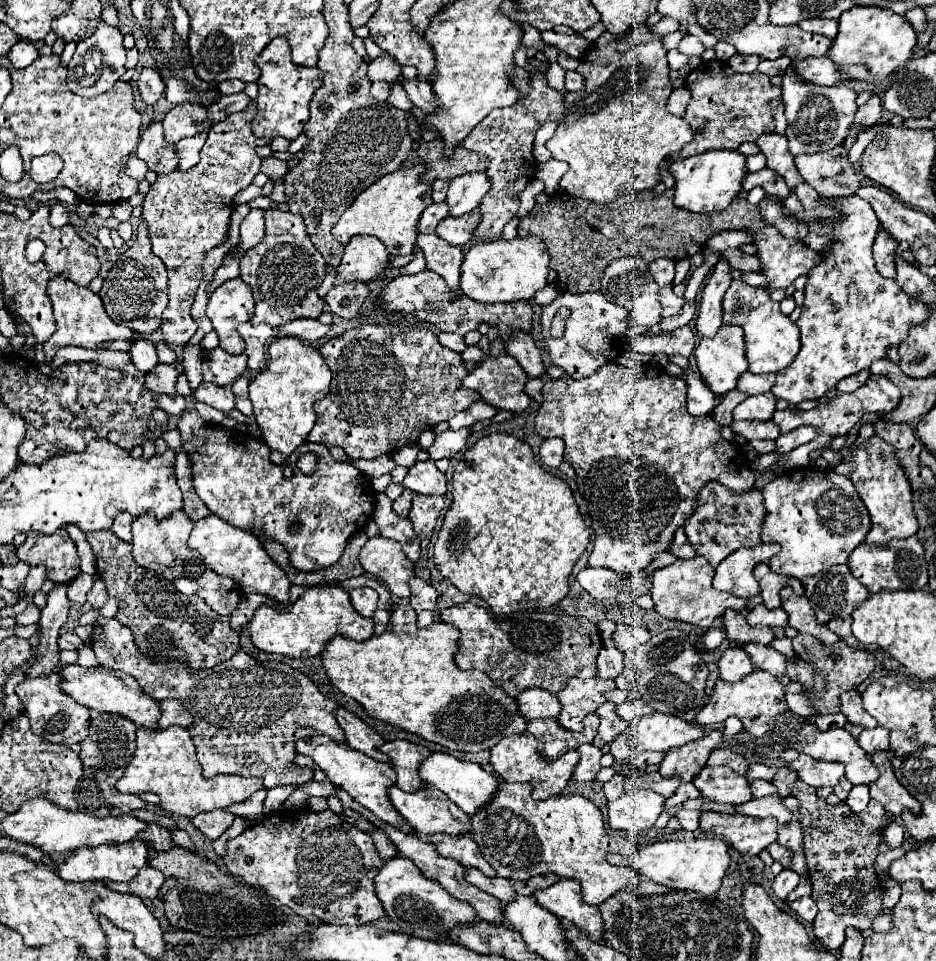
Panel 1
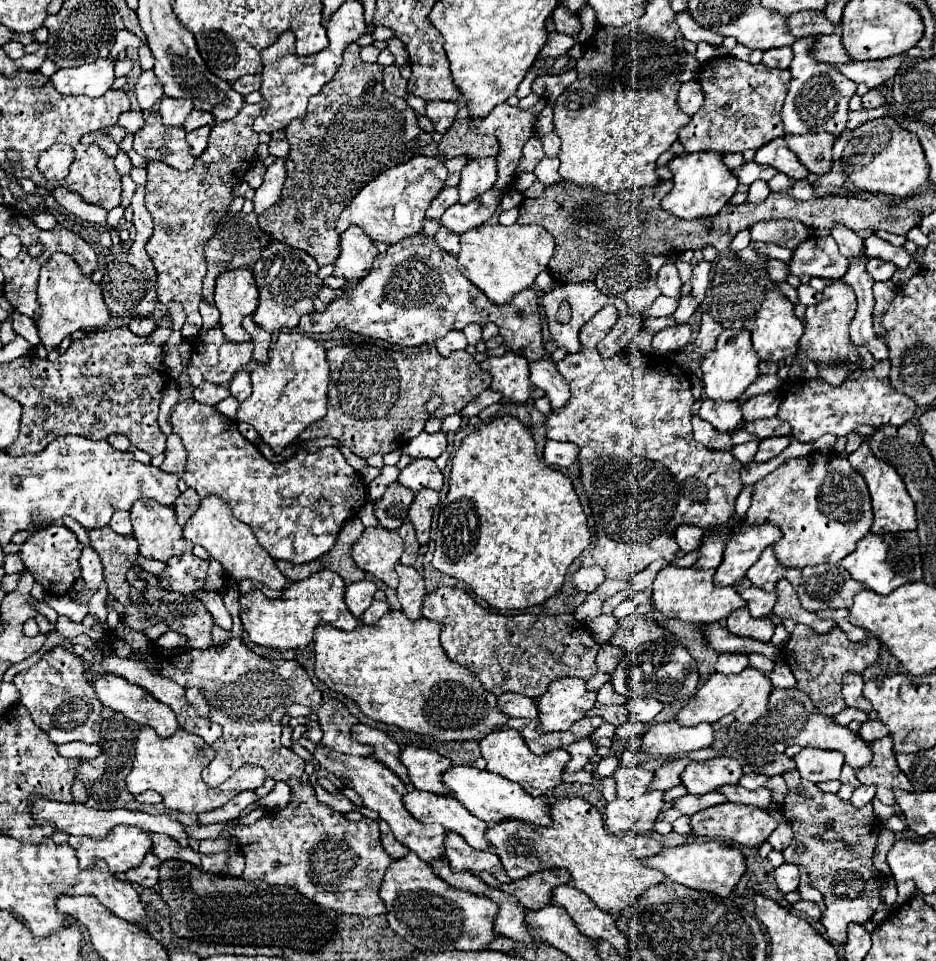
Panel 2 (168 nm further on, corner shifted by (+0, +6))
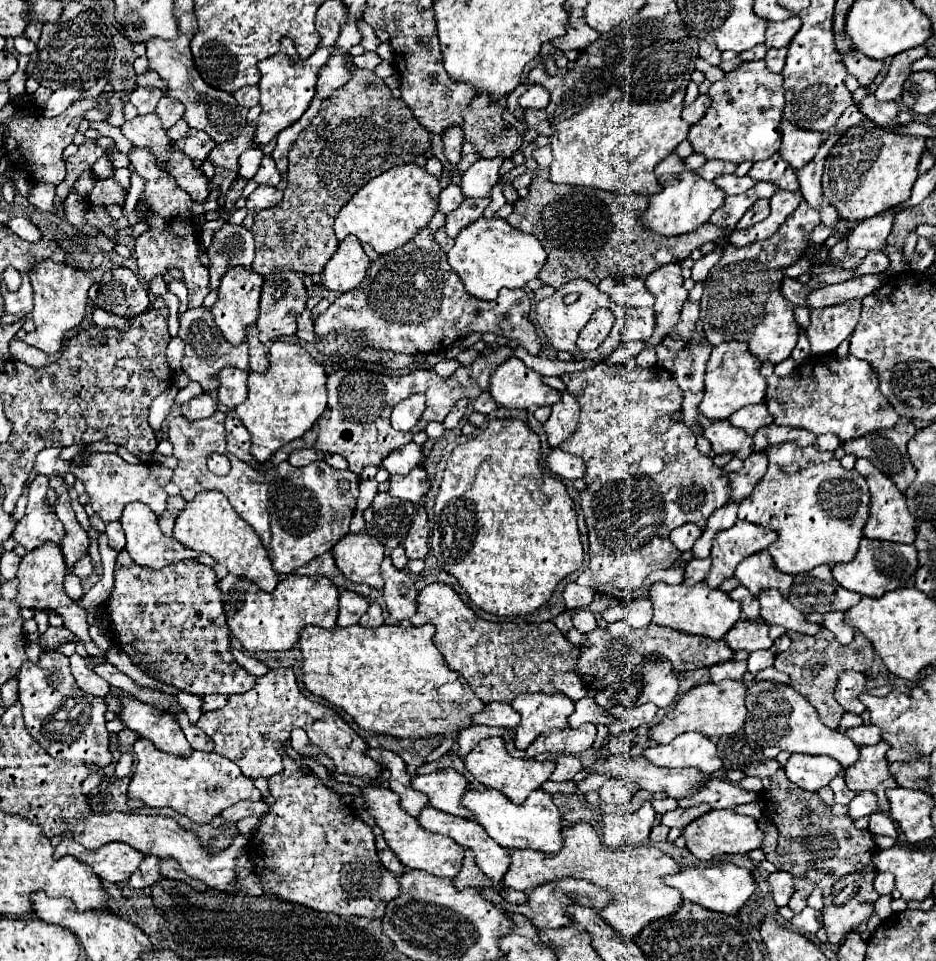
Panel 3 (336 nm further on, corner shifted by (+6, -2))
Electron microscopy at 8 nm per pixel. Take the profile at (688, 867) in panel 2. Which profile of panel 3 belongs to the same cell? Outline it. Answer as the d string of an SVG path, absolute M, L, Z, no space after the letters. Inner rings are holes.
M719 861L719 863L707 865L707 867L681 867L679 873L665 877L665 883L669 887L677 887L685 901L691 901L705 909L727 913L727 915L735 915L755 891L755 881L753 881L751 873L743 867L737 867L727 861Z

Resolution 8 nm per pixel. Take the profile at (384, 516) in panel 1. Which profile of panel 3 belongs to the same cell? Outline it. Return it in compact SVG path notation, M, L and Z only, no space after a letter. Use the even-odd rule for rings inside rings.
M397 545L393 551L391 551L391 561L393 561L393 565L395 565L395 569L405 569L407 567L407 557L405 557L405 549L403 549L403 545Z

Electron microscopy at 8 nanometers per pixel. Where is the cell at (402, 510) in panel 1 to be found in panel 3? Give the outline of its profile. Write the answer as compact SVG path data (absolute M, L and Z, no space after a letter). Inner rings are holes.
M377 493L371 507L365 511L365 533L377 537L387 551L403 543L411 523L415 519L415 505L411 501L397 499L393 495Z

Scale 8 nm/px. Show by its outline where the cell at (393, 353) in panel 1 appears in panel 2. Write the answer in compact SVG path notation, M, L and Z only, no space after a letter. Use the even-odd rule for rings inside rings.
M371 343L337 345L327 351L327 361L331 369L329 411L323 419L309 425L299 439L333 437L363 459L373 453L391 453L419 435L431 417L425 403L433 395L445 397L445 403L433 413L445 419L447 415L459 413L491 385L491 375L485 373L467 351L453 351L443 359L433 345L421 347L419 353L411 349L391 351Z

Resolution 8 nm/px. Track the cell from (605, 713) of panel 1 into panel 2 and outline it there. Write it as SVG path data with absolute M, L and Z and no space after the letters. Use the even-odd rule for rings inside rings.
M597 705L587 715L589 717L599 715L611 725L623 725L627 721L627 707L625 705Z

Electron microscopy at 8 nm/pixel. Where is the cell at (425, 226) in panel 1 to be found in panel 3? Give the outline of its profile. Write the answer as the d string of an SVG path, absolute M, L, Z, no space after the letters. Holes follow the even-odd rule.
M449 183L443 191L441 191L441 203L439 203L439 213L447 215L451 213L453 209L457 209L463 201L463 195L461 195L461 189L457 183Z

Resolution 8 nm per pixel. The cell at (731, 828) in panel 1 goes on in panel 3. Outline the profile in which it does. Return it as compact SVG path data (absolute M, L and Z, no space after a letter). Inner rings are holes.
M709 811L701 815L699 819L691 821L683 829L683 839L687 841L687 849L703 861L709 861L717 855L729 855L729 853L749 853L753 849L759 849L763 843L765 833L759 829L757 821L747 815L739 815L735 811Z

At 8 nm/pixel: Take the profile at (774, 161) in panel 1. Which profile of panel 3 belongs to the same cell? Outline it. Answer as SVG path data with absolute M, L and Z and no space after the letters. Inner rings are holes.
M779 153L771 155L765 161L753 163L749 177L753 177L755 181L771 181L775 185L779 185L779 189L787 189L787 191L797 191L799 189L799 181L795 175L795 169L781 159Z

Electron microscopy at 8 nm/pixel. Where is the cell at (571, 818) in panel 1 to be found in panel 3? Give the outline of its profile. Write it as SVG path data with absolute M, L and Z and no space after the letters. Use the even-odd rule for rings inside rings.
M583 821L571 827L565 827L561 835L563 835L563 847L557 853L541 853L535 849L517 849L517 851L507 849L511 857L511 867L507 869L503 877L503 885L529 893L531 889L547 881L561 879L561 877L585 879L613 895L613 901L605 905L599 911L599 915L603 917L607 925L611 925L615 931L619 931L621 935L629 939L639 935L639 931L647 923L673 915L679 909L683 901L681 893L665 885L663 875L677 873L681 865L673 861L669 855L661 853L657 847L639 845L639 847L629 847L623 851L607 851L601 845L595 829Z

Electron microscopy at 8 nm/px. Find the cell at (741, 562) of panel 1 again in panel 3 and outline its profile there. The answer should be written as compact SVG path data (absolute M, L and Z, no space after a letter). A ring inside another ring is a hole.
M737 521L731 529L721 531L713 539L713 549L711 549L713 567L711 567L705 583L709 587L717 589L725 579L733 577L735 567L745 557L751 557L753 553L767 549L773 541L777 541L775 531L755 525L755 523Z

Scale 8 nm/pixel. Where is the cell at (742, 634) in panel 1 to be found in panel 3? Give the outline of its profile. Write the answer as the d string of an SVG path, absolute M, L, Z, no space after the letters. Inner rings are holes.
M737 621L729 633L725 633L725 643L733 649L745 649L745 651L757 651L757 649L771 649L773 641L769 637L769 627L759 621Z

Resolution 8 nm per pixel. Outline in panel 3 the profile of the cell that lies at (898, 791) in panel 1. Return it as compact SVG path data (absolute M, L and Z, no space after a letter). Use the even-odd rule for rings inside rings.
M881 741L873 747L861 747L861 755L857 763L845 769L845 783L851 791L873 791L879 799L879 809L883 813L889 811L889 801L885 797L887 789L899 787L893 775L889 773L889 763L885 759L885 751L889 743Z

